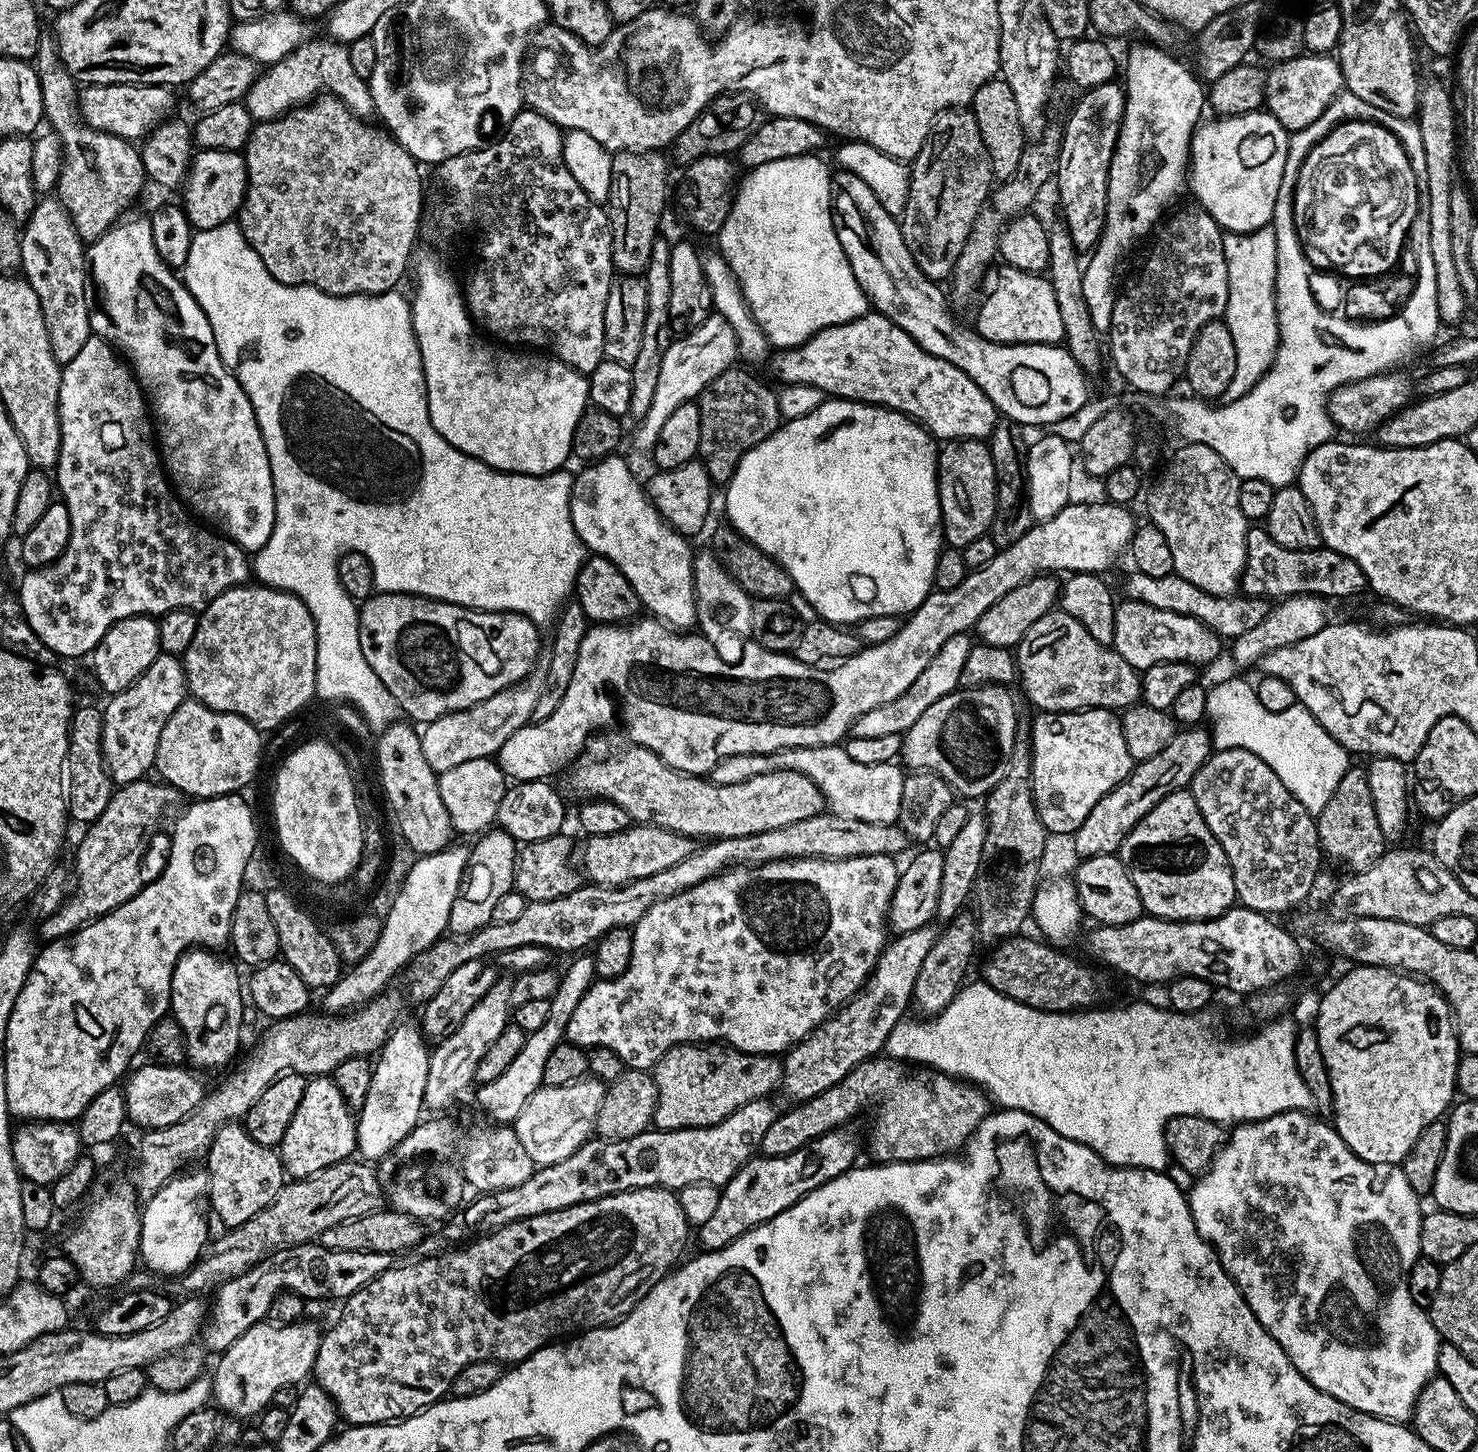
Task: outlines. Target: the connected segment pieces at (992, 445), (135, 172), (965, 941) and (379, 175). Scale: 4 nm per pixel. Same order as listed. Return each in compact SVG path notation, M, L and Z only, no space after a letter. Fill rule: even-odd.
M997 419L996 427L987 441L990 454L994 458L994 474L996 475L996 509L990 534L994 538L996 549L1014 546L1022 534L1031 530L1034 523L1030 510L1026 507L1028 499L1028 475L1024 473L1025 445L1020 445L1021 429L1009 419Z
M41 35L34 67L40 79L47 123L52 123L51 131L58 134L64 147L64 165L55 195L70 214L81 240L91 242L117 224L146 185L140 149L131 140L94 130L80 117L78 81L66 70L51 35Z
M965 910L957 914L953 920L947 921L943 930L937 935L934 946L930 946L930 954L922 958L922 970L918 970L918 978L914 982L911 1003L925 1017L937 1016L960 993L965 983L964 975L972 964L972 955L978 949L976 935L976 918L971 911Z
M348 108L344 111L344 118L346 118L346 132L340 134L342 138L338 138L336 144L326 146L324 156L328 160L324 160L324 166L318 168L320 176L314 176L316 170L310 170L312 178L308 178L304 172L302 180L300 180L300 176L296 178L296 174L294 174L292 182L288 182L286 188L270 186L270 182L254 182L254 186L248 186L244 195L244 205L240 207L238 223L244 232L244 237L248 239L250 246L258 254L258 258L262 258L262 266L266 266L266 270L270 270L270 274L274 278L278 278L278 282L305 284L311 288L322 290L331 296L377 296L380 292L393 291L399 285L396 283L403 278L404 271L407 268L409 271L410 261L413 259L412 247L415 246L416 235L420 232L420 211L424 208L424 188L420 185L422 168L414 157L383 127L377 126L375 128L374 125L368 124L372 122L354 115Z

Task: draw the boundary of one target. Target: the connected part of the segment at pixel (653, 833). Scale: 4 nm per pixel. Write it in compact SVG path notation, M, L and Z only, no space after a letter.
M633 823L618 834L588 836L585 841L584 853L581 856L579 853L578 856L583 875L593 884L607 886L629 884L638 878L650 878L650 874L670 870L670 866L678 866L678 862L690 858L698 847L697 841L691 836L683 836L674 830L666 830L653 824L638 823Z

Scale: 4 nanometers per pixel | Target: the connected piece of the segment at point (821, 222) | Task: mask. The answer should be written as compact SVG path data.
M816 154L766 162L739 181L730 214L718 237L719 255L734 270L752 316L773 349L796 348L823 328L856 320L869 311L870 301L858 286L854 271L838 242L832 221L830 169Z

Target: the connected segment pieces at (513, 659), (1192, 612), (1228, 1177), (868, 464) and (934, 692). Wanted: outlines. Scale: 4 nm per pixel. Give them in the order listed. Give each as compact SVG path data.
M376 592L369 600L363 601L358 608L358 619L360 621L360 641L362 642L362 654L366 654L366 662L370 662L370 670L382 678L382 686L390 690L390 694L396 699L397 709L404 712L409 721L427 722L442 718L447 712L466 710L494 694L509 688L520 680L525 680L530 670L540 657L542 641L540 641L541 629L530 618L526 618L517 612L481 612L478 608L464 608L460 604L451 604L445 600L432 600L428 596L415 596L409 592Z
M1135 570L1129 573L1124 580L1123 595L1127 599L1146 602L1158 610L1170 610L1174 614L1186 614L1190 618L1198 618L1198 622L1202 622L1228 642L1254 630L1254 626L1258 626L1258 622L1266 618L1270 609L1269 601L1262 596L1243 594L1215 596L1206 594L1206 590L1194 586L1194 582L1186 582L1186 578L1175 574L1166 578L1150 578L1150 574L1142 574Z
M1307 1111L1283 1112L1265 1120L1250 1120L1247 1124L1237 1124L1231 1129L1220 1153L1212 1160L1208 1171L1195 1181L1187 1193L1188 1205L1196 1223L1198 1234L1216 1249L1216 1257L1228 1272L1244 1296L1244 1301L1254 1310L1258 1322L1284 1347L1292 1365L1318 1390L1330 1394L1338 1402L1357 1408L1379 1420L1390 1420L1394 1424L1404 1424L1413 1419L1420 1392L1437 1375L1438 1350L1442 1343L1433 1317L1410 1298L1408 1275L1420 1255L1420 1212L1421 1197L1410 1190L1403 1167L1394 1164L1371 1164L1358 1158L1342 1142L1331 1123L1323 1124L1315 1115Z
M828 398L818 410L806 414L806 418L794 418L781 423L780 428L766 442L758 442L738 462L734 478L726 485L724 508L728 511L727 523L731 524L745 540L749 540L758 550L770 554L790 574L795 591L814 606L817 617L829 620L831 624L855 626L866 618L878 614L894 614L901 618L915 612L916 608L933 591L934 562L942 547L942 525L940 523L940 491L936 481L936 458L938 444L931 432L922 427L917 420L906 414L883 408L877 404L863 404L860 400L841 400Z
M959 632L954 638L950 638L950 642L946 642L946 646L938 650L938 654L934 654L930 666L926 666L926 670L918 674L914 686L910 686L906 694L894 698L894 702L886 702L870 710L862 718L855 720L852 724L851 735L858 738L882 738L885 734L907 732L910 726L914 726L914 722L918 722L918 718L922 718L926 709L934 706L934 702L938 702L938 698L946 698L946 694L955 692L960 687L962 666L965 665L967 655L970 654L973 645L973 637L966 632Z

